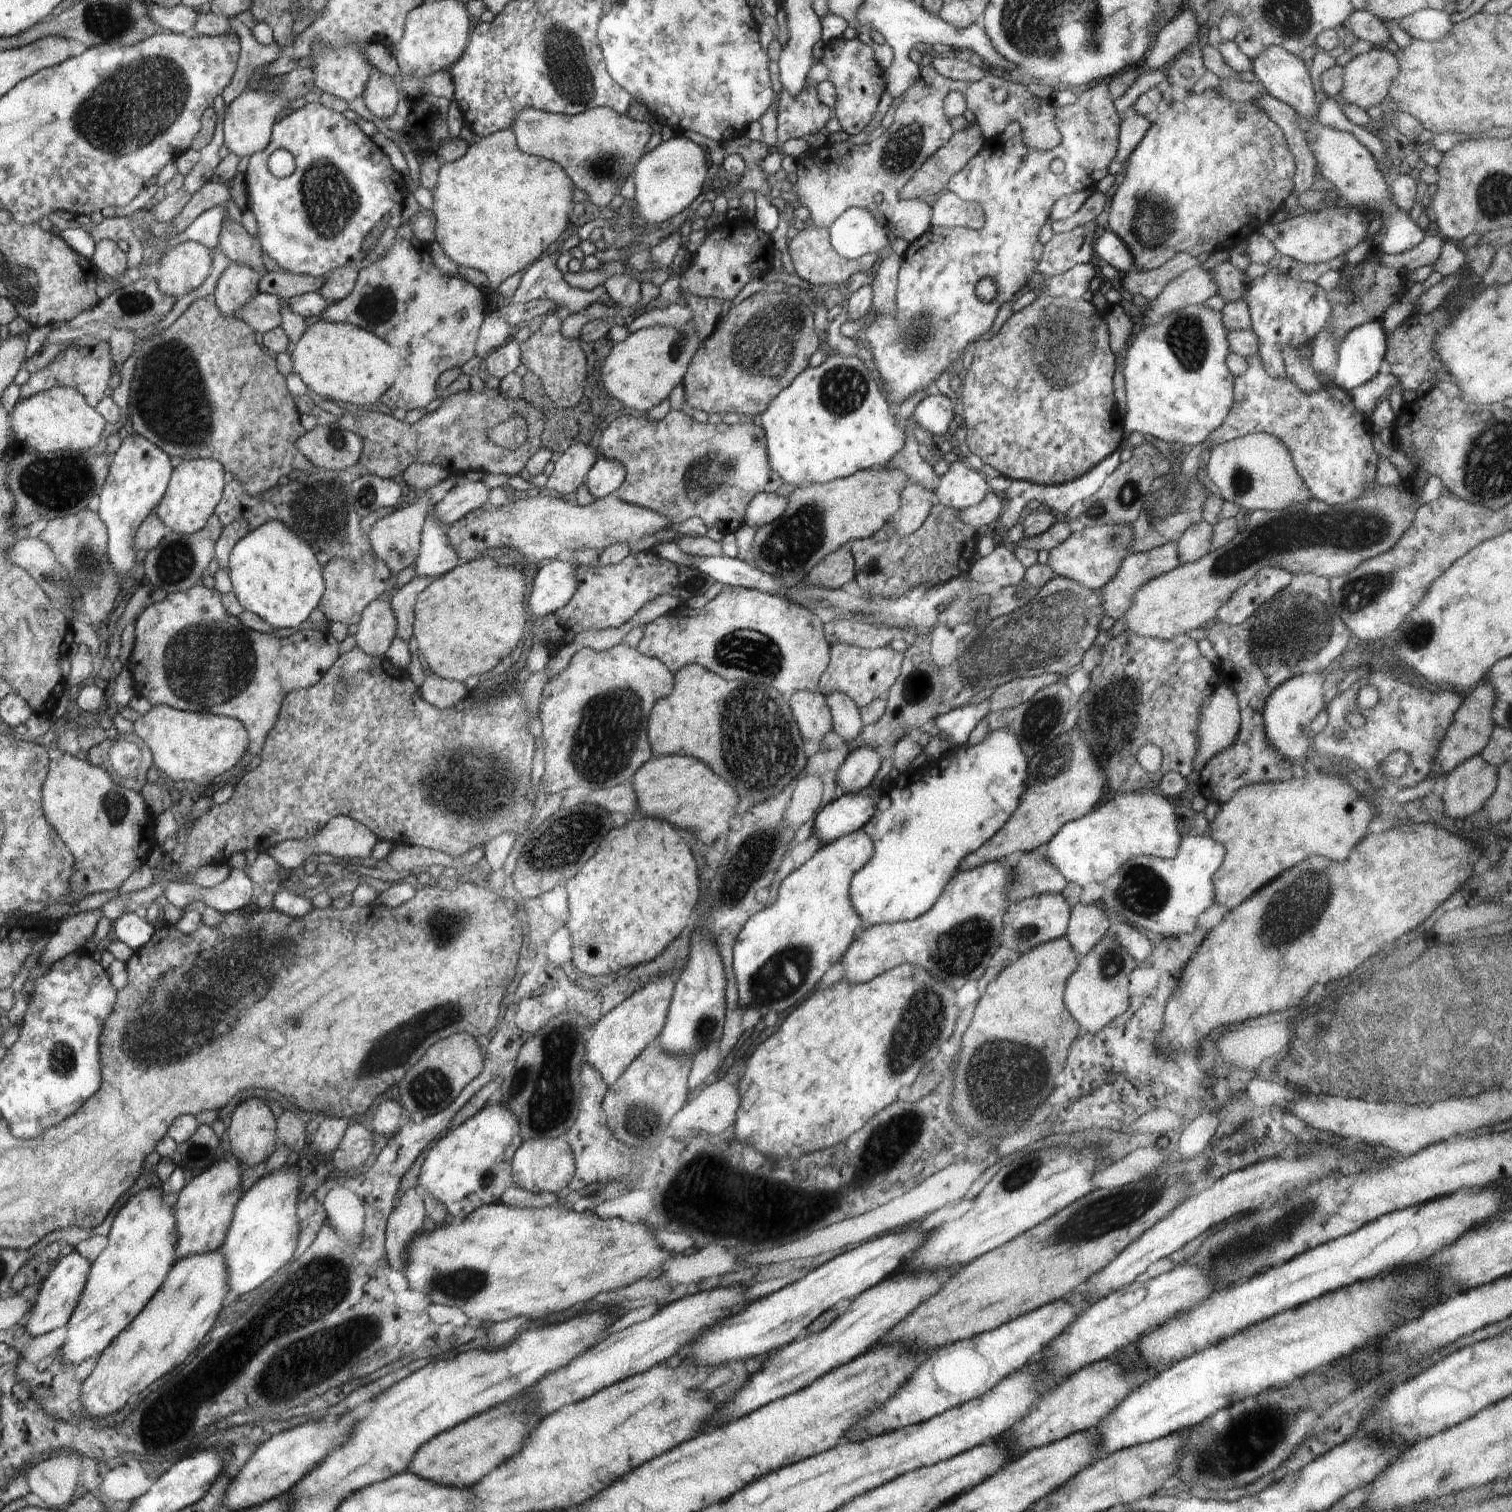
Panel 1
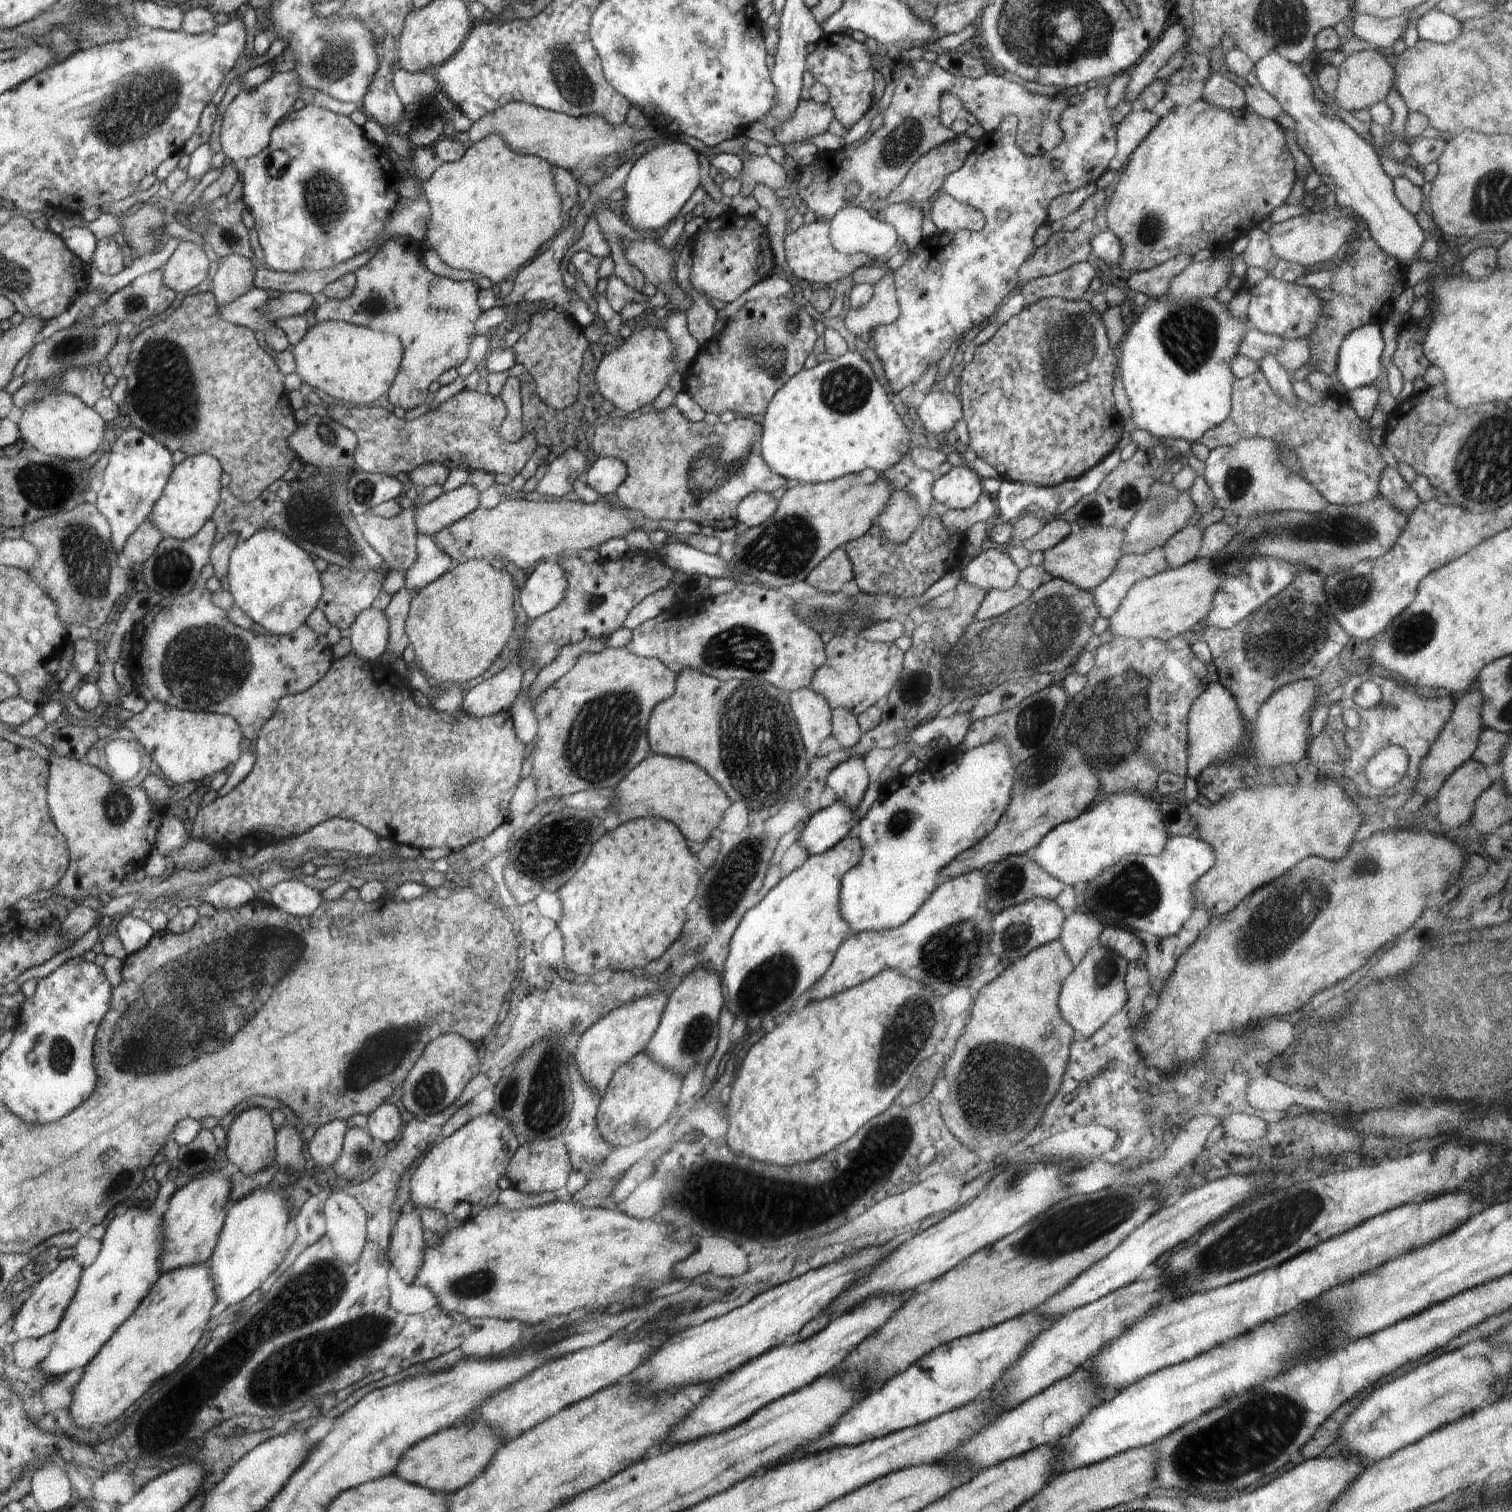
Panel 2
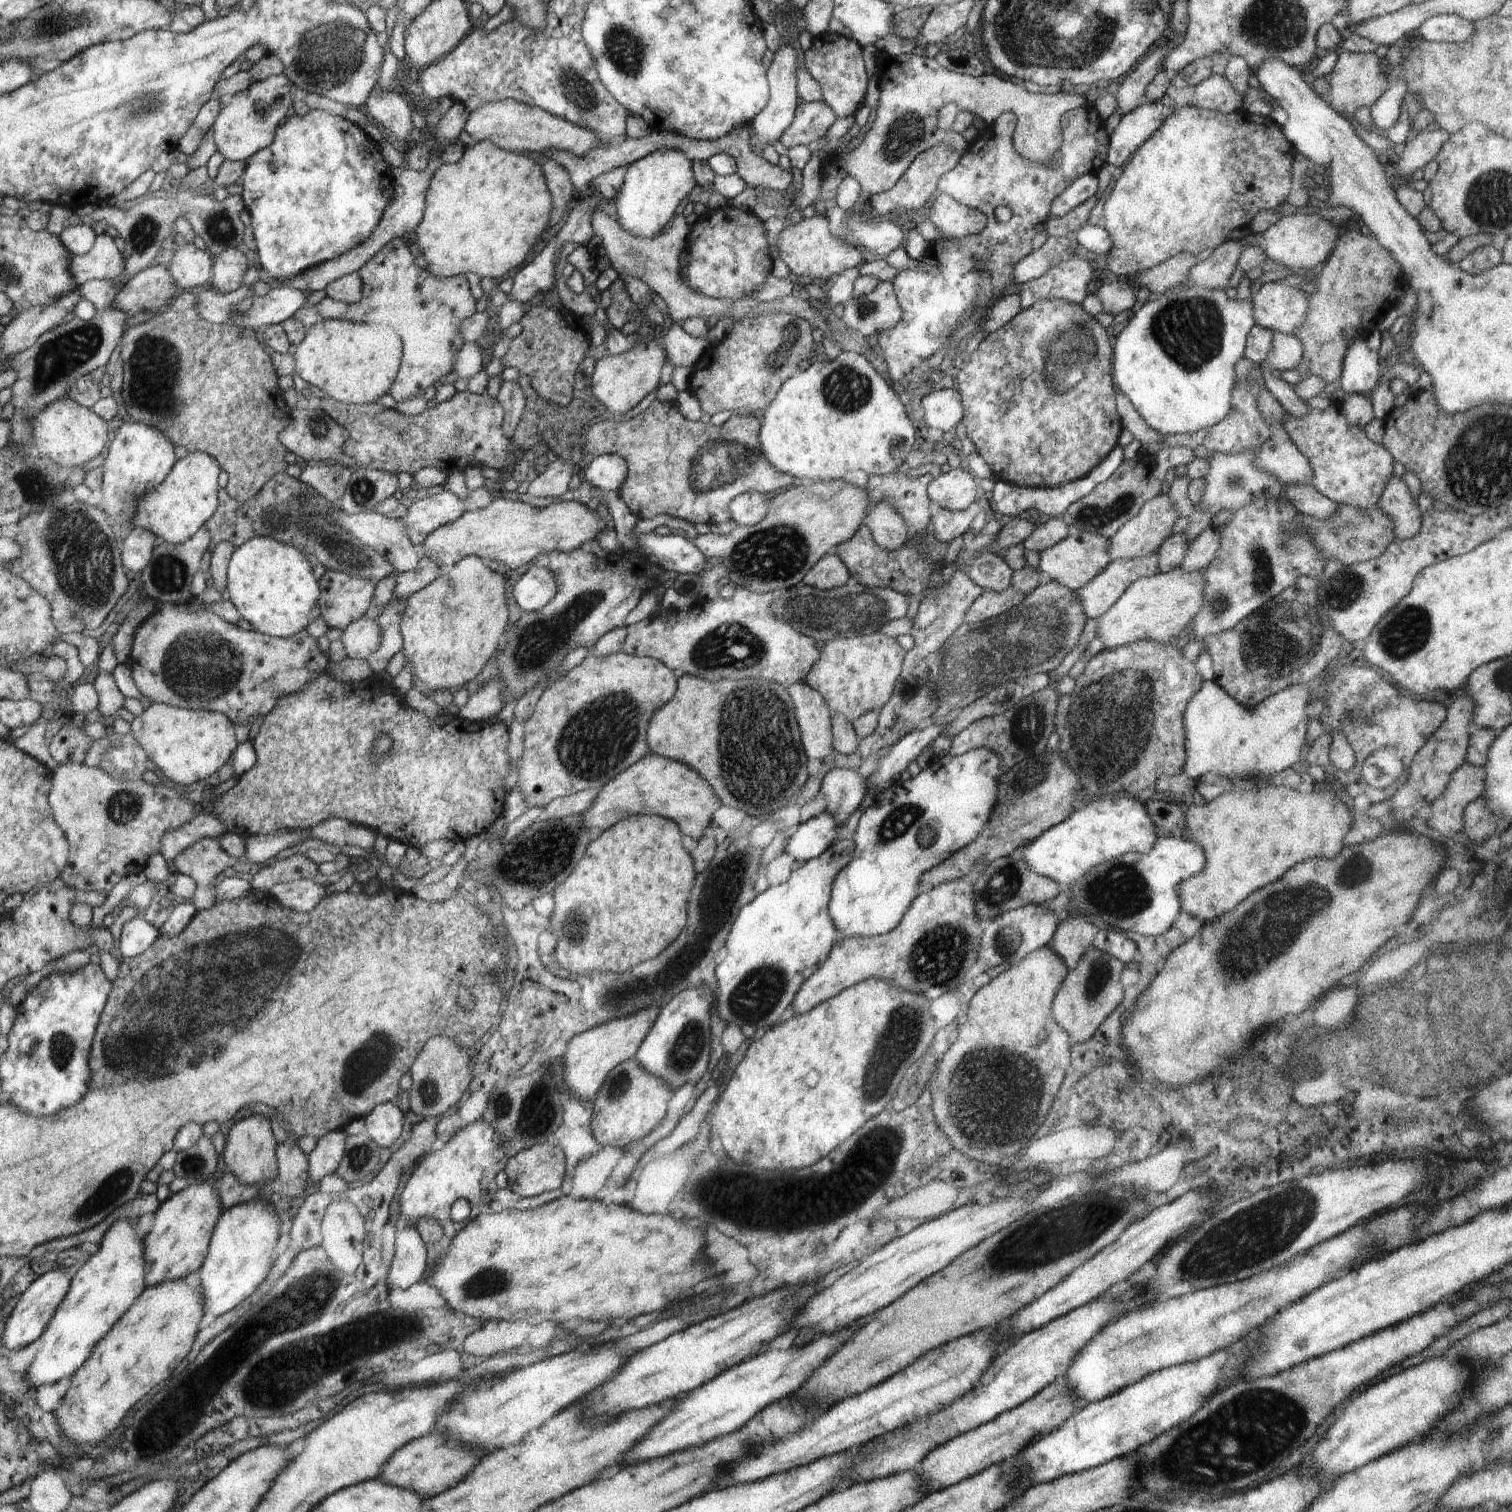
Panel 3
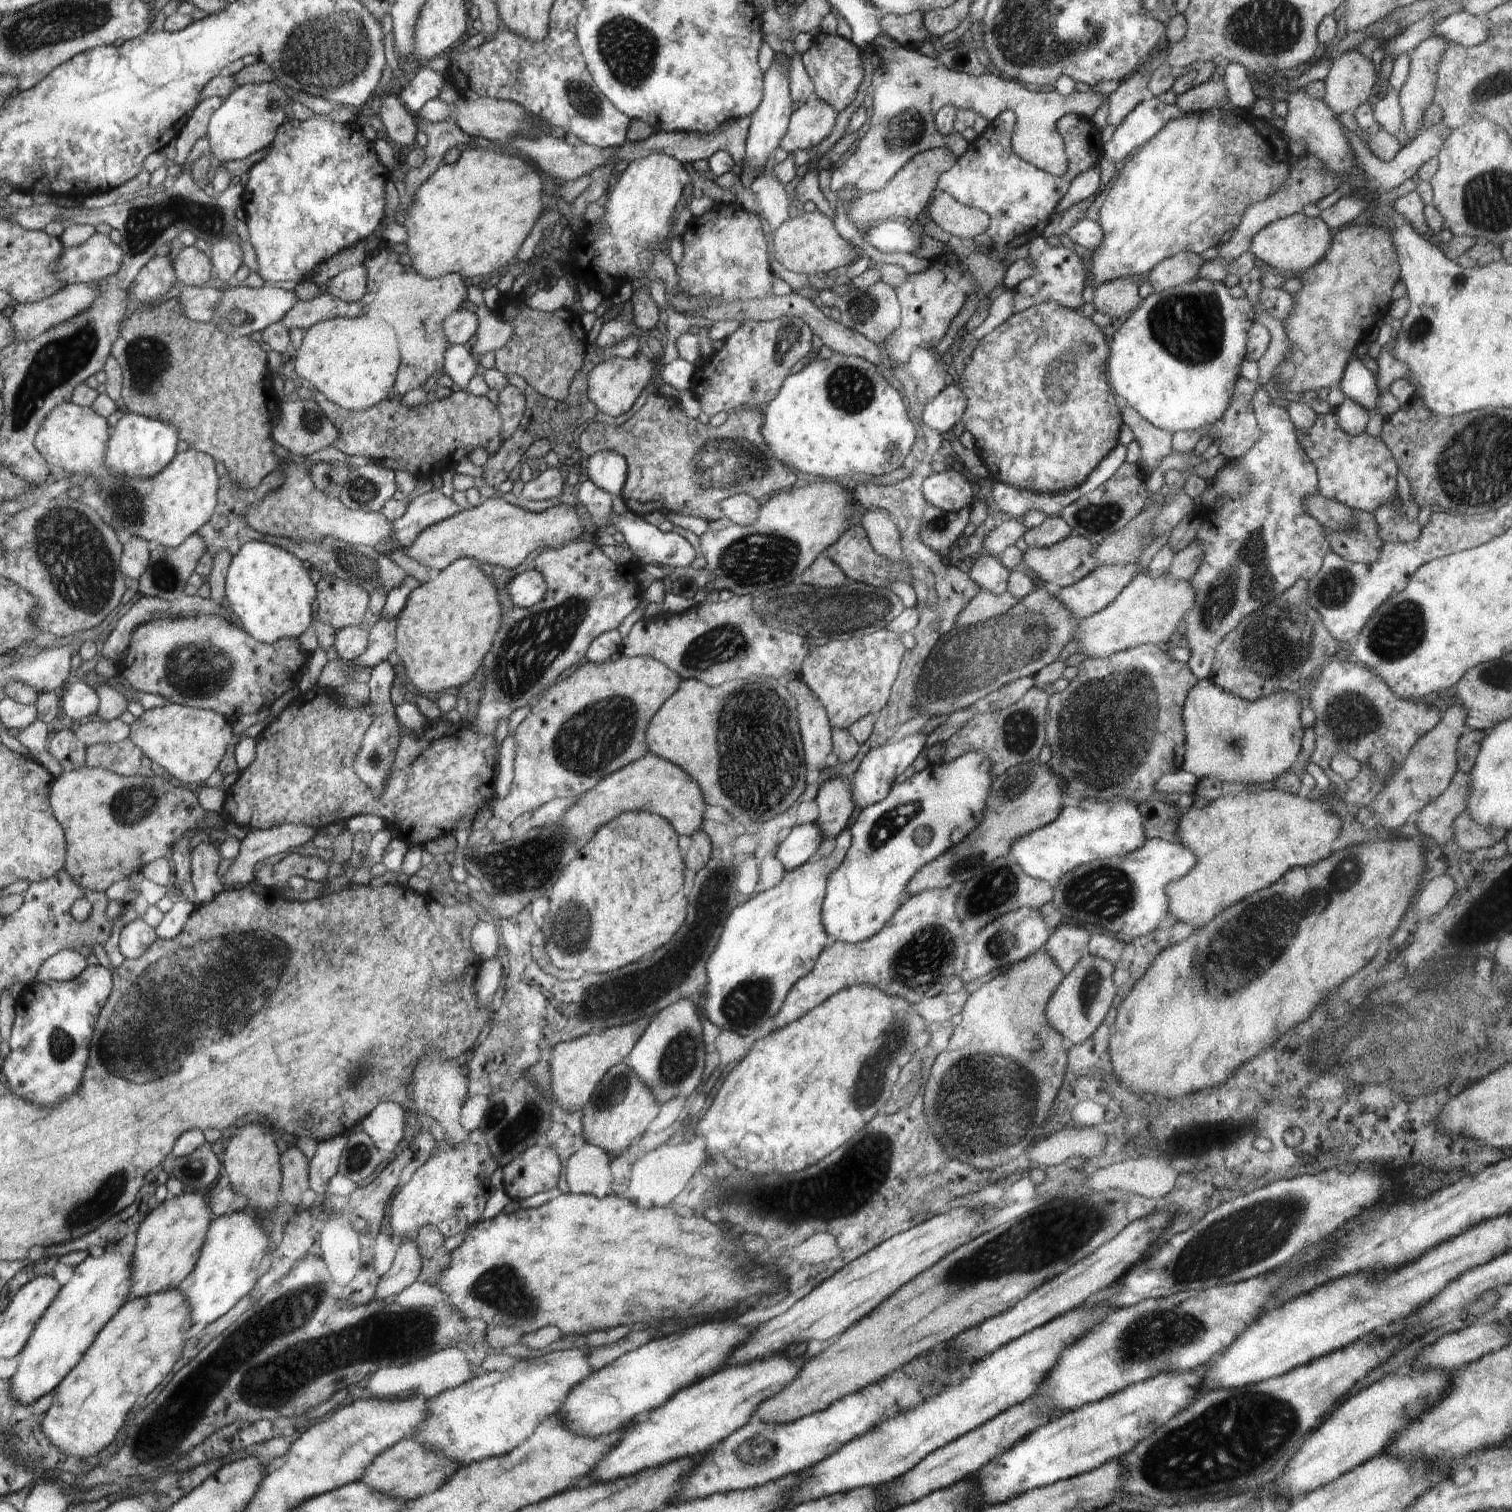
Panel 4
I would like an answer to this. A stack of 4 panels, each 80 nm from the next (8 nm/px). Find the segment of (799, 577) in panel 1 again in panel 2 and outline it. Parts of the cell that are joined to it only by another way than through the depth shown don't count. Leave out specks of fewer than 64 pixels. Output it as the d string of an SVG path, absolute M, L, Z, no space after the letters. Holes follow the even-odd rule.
M859 473L821 483L794 484L786 490L784 496L777 501L777 511L762 524L750 527L742 536L741 545L735 544L734 562L742 569L750 582L766 589L782 590L785 586L805 581L806 577L816 569L833 550L842 548L850 541L864 537L876 523L876 520L887 509L895 488L884 474L871 484L864 483Z

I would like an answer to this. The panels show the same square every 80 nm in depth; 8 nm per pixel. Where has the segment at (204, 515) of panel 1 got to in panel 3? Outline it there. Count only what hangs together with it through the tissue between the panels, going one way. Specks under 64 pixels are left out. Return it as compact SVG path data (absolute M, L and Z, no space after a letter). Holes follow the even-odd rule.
M200 451L189 452L178 460L165 481L137 502L134 527L153 532L159 541L165 543L180 545L188 541L205 526L205 522L216 512L219 505L216 492L220 468L216 461L213 456Z

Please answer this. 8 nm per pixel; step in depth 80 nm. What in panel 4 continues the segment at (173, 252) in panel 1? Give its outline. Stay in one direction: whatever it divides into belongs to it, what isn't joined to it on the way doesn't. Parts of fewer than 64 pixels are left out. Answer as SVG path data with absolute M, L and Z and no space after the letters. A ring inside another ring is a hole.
M195 245L175 252L172 263L178 284L203 287L210 280L212 258Z

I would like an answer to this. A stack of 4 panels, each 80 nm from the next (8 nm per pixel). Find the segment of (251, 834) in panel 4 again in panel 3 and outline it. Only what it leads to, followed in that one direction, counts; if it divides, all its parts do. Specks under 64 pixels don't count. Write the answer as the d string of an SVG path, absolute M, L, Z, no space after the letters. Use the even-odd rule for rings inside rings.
M280 829L276 833L269 835L254 835L245 840L245 856L248 857L249 862L253 864L260 864L276 856L278 852L298 844L311 836L309 830L290 830Z

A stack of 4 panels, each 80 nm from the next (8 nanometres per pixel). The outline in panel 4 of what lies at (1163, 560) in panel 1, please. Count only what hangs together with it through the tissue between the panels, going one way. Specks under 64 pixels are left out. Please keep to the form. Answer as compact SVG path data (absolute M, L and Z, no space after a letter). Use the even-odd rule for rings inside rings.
M1138 563L1100 565L1076 584L1052 591L1081 620L1104 610L1140 571Z

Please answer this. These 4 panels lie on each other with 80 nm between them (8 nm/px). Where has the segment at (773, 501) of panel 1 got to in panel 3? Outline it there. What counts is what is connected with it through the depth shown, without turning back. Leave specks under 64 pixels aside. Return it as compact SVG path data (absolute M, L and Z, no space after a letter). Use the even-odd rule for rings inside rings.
M746 491L735 497L729 504L731 518L740 526L755 525L760 522L768 512L770 501L764 497L763 492Z

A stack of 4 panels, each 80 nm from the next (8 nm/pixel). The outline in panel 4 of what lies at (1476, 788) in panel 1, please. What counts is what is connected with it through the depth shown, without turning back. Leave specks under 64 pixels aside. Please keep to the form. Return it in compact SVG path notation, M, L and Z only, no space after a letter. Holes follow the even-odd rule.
M1457 769L1448 788L1438 798L1424 806L1417 820L1422 837L1426 834L1426 837L1430 836L1438 844L1454 840L1453 822L1460 813L1467 810L1471 780L1470 773Z

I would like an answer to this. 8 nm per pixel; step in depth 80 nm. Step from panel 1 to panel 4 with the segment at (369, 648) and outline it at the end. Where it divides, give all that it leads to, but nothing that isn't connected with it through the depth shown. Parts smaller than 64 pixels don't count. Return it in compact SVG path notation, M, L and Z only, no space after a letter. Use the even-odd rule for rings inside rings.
M356 625L338 629L335 633L334 648L338 652L339 658L348 660L350 663L358 658L369 645L370 627L367 625Z

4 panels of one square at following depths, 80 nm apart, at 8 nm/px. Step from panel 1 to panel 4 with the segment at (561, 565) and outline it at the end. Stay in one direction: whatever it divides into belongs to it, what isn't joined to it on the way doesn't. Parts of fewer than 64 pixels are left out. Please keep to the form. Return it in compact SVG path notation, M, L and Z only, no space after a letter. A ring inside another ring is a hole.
M527 569L516 575L508 584L508 592L514 606L522 608L540 602L548 590L544 575L536 569Z

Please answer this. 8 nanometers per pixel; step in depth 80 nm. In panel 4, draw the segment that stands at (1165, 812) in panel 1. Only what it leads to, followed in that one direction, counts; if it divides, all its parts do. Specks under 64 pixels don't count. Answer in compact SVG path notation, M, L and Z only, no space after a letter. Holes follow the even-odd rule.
M1117 798L1064 806L1054 822L1014 842L1010 853L1028 876L1049 882L1054 887L1058 880L1080 865L1096 859L1123 857L1138 850L1147 838L1142 827L1143 816L1137 807L1137 802Z

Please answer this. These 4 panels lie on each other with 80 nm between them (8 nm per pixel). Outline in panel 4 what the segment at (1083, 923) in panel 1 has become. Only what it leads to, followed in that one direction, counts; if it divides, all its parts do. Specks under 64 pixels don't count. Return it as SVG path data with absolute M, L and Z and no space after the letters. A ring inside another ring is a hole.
M1065 922L1053 928L1043 950L1068 974L1088 952L1091 935L1084 927Z

